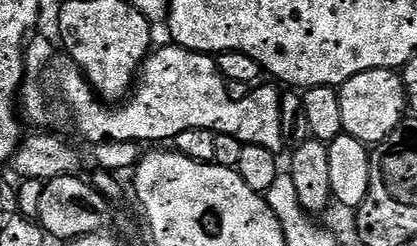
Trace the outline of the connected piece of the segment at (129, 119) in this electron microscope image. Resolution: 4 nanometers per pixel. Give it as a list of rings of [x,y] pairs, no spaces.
[[[32,35],[26,45],[21,89],[22,115],[25,120],[27,115],[28,122],[36,124],[36,129],[47,130],[54,120],[68,120],[75,127],[76,134],[94,146],[109,140],[171,142],[177,134],[192,128],[230,134],[243,145],[265,146],[265,150],[276,154],[284,151],[279,100],[262,96],[259,90],[252,90],[241,102],[229,98],[227,81],[215,65],[214,55],[178,46],[156,47],[140,68],[133,91],[118,106],[112,106],[96,94],[70,56],[57,48],[55,52],[54,46],[39,35]]]

